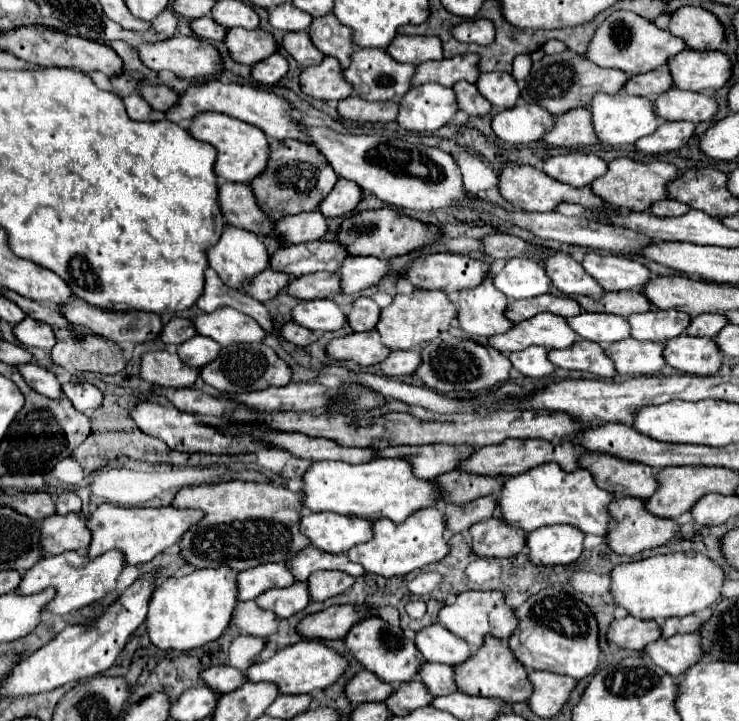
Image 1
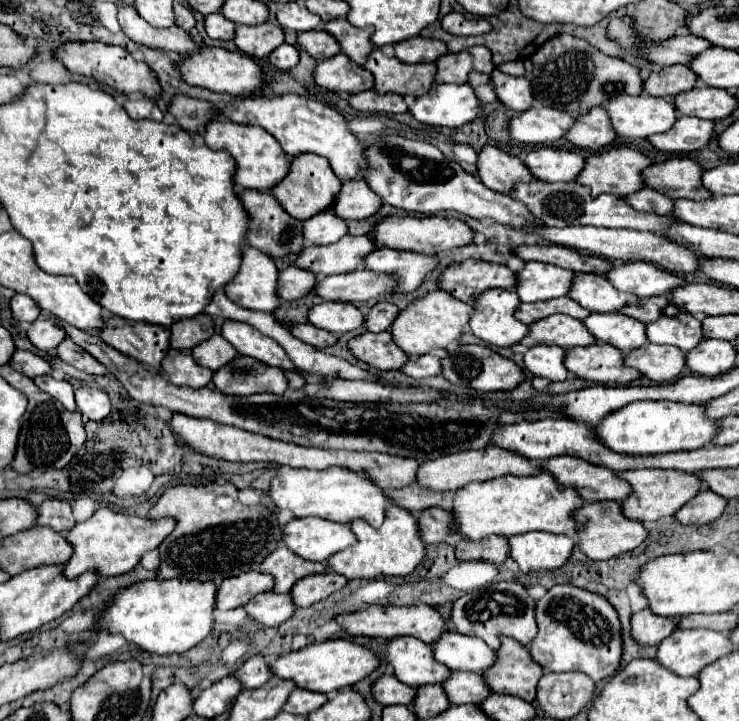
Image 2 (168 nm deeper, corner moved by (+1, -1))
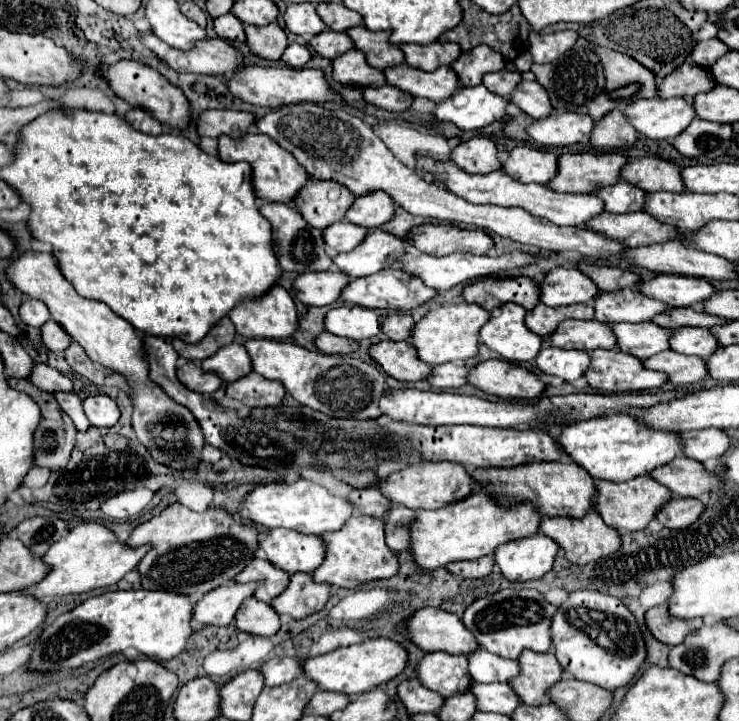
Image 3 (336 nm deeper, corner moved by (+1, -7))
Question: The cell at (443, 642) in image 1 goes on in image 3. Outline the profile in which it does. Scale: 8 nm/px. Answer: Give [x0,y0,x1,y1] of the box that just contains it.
[469,649,519,683]

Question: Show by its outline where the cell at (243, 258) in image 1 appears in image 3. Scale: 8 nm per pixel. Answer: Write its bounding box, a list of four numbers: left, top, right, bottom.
[229,285,299,339]

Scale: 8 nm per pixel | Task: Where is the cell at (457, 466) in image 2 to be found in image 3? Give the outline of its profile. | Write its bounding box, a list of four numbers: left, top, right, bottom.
[377,461,479,511]

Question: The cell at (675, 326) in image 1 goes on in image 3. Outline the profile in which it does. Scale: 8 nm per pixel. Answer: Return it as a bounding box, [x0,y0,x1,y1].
[671,327,717,359]

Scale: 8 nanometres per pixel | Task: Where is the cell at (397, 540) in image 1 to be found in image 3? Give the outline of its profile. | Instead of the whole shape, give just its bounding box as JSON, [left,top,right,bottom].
[311,515,399,589]

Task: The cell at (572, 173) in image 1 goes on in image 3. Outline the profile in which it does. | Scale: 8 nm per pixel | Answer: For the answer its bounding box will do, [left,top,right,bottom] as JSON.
[501,145,557,183]

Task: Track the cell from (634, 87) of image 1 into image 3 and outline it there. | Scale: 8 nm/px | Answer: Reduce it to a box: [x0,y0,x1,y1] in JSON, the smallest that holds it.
[659,63,715,97]

